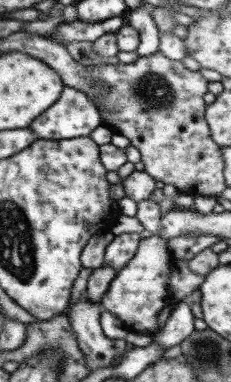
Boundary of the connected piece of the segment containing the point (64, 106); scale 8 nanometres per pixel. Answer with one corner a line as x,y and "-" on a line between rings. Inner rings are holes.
64,85
58,101
46,113
40,113
30,123
30,129
37,139
70,139
89,136
100,125
99,111
87,95

